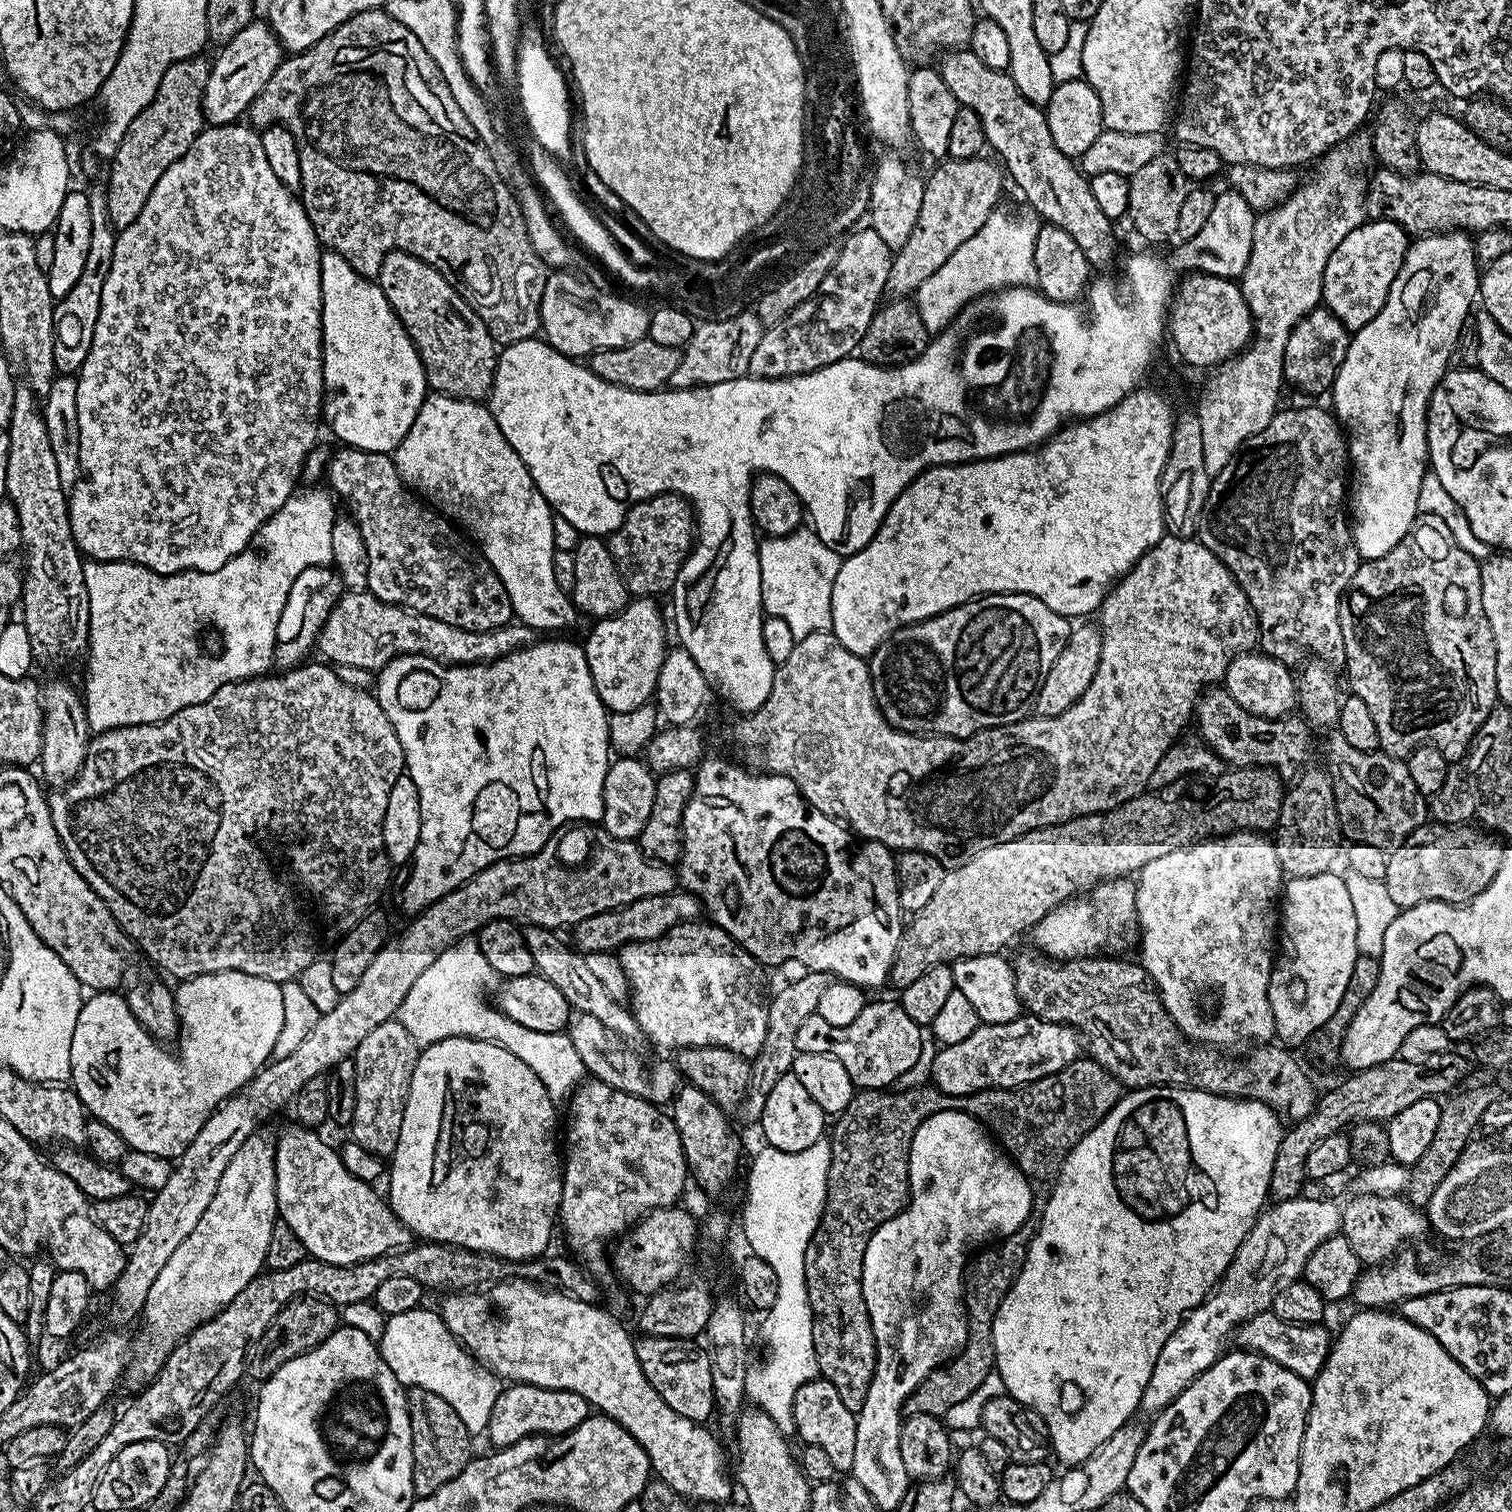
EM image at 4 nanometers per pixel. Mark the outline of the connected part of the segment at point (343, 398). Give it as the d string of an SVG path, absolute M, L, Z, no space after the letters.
M325 251L320 257L320 277L322 278L322 334L324 335L324 402L322 405L322 420L328 428L341 441L341 445L350 448L361 448L367 452L395 453L397 446L406 438L406 430L414 426L414 418L422 406L426 395L426 381L424 367L420 355L412 345L412 339L406 334L402 322L394 314L390 302L382 294L379 283L373 282L369 277L360 276L337 252Z

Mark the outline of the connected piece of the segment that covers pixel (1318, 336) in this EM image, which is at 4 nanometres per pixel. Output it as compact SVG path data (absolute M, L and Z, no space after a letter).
M1317 306L1314 311L1307 312L1294 326L1294 330L1290 330L1290 338L1286 341L1285 381L1304 392L1327 393L1346 358L1349 339L1350 330L1330 309Z

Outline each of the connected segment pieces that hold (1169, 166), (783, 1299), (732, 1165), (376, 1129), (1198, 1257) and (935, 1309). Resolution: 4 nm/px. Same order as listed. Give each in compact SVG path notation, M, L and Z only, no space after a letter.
M1166 150L1158 158L1150 158L1150 162L1146 162L1146 166L1134 170L1134 174L1128 177L1128 181L1130 182L1130 206L1128 207L1127 219L1132 220L1133 230L1142 239L1149 240L1152 244L1164 244L1168 239L1173 239L1178 230L1178 214L1190 187L1186 174L1182 174L1181 168L1178 167L1175 155Z
M820 1139L801 1152L783 1152L767 1146L752 1160L752 1169L748 1172L748 1201L744 1204L744 1236L748 1239L751 1255L762 1258L762 1262L770 1262L778 1277L778 1298L774 1298L774 1306L769 1308L763 1317L764 1325L760 1332L764 1335L764 1344L768 1347L768 1357L761 1368L749 1367L746 1374L744 1395L761 1412L766 1413L785 1434L795 1433L796 1423L792 1417L794 1394L806 1386L806 1382L817 1379L816 1351L814 1350L814 1334L812 1333L812 1311L806 1290L804 1277L804 1259L812 1235L820 1224L820 1216L824 1212L824 1199L828 1193L828 1171L832 1157L832 1145L827 1139Z
M685 1083L670 1103L670 1115L682 1138L684 1157L694 1177L694 1184L708 1196L720 1196L732 1184L740 1168L740 1140L728 1125L729 1113L723 1112L709 1096Z
M396 1018L382 1022L382 1026L374 1026L374 1030L357 1046L354 1053L356 1101L350 1131L353 1136L351 1139L363 1151L372 1152L381 1158L391 1157L396 1151L417 1055L418 1046L414 1038L406 1034L406 1026L402 1026Z
M1165 1086L1128 1090L1108 1111L1106 1118L1102 1118L1094 1130L1087 1132L1064 1159L1054 1190L1046 1202L1046 1210L1039 1213L1040 1224L1028 1247L1026 1262L1006 1298L1002 1298L1002 1306L998 1306L992 1335L996 1351L995 1371L1003 1391L1013 1396L1025 1409L1042 1417L1051 1451L1064 1466L1075 1466L1090 1458L1098 1446L1105 1444L1123 1424L1135 1417L1132 1415L1140 1408L1146 1382L1154 1370L1154 1362L1158 1362L1162 1346L1166 1346L1166 1338L1170 1338L1176 1327L1184 1323L1185 1316L1215 1289L1234 1254L1238 1254L1238 1246L1242 1246L1246 1234L1250 1234L1270 1196L1274 1158L1278 1154L1280 1139L1285 1134L1276 1116L1279 1116L1277 1109L1263 1104L1261 1100L1215 1096L1197 1088Z
M939 1112L918 1126L908 1159L910 1203L904 1211L878 1226L866 1246L862 1294L876 1339L876 1369L866 1390L862 1410L856 1416L851 1475L862 1482L866 1494L876 1501L881 1499L880 1480L887 1476L906 1477L900 1449L900 1426L906 1398L914 1394L916 1387L935 1368L947 1364L964 1347L968 1337L968 1317L964 1311L964 1270L970 1253L997 1237L1014 1234L1025 1227L1029 1223L1028 1216L1033 1215L1032 1191L1027 1178L1005 1153L1003 1156L996 1149L995 1142L984 1133L984 1127L981 1121L965 1112Z

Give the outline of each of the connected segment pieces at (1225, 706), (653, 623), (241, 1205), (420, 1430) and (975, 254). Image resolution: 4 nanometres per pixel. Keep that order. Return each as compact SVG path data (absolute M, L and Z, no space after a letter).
M1227 690L1205 691L1194 709L1194 724L1200 727L1200 736L1204 739L1201 741L1211 748L1225 765L1238 768L1271 768L1284 778L1297 775L1296 760L1307 758L1314 733L1308 721L1296 714L1289 714L1279 720L1250 714L1242 710L1242 706L1234 702L1234 698L1230 698Z
M632 598L618 614L595 621L582 647L590 666L594 690L609 713L634 711L653 699L658 670L670 647L664 633L664 616L655 599Z
M257 1130L238 1146L234 1158L222 1170L222 1182L206 1206L206 1214L198 1226L170 1254L170 1262L162 1266L142 1313L144 1341L135 1345L126 1365L126 1382L135 1390L145 1387L159 1376L160 1367L176 1349L176 1345L199 1324L221 1312L243 1288L261 1275L265 1267L266 1246L270 1230L278 1219L276 1211L276 1136Z
M409 1387L408 1413L410 1414L410 1434L412 1435L412 1490L417 1497L434 1494L441 1486L446 1486L450 1478L458 1478L462 1470L473 1459L473 1433L466 1430L462 1418L458 1418L454 1406L430 1390Z
M1023 205L1016 214L992 212L977 234L958 246L941 269L936 270L914 293L914 303L930 334L945 330L971 300L1001 288L1035 287L1037 270L1034 243L1042 221L1036 211Z

